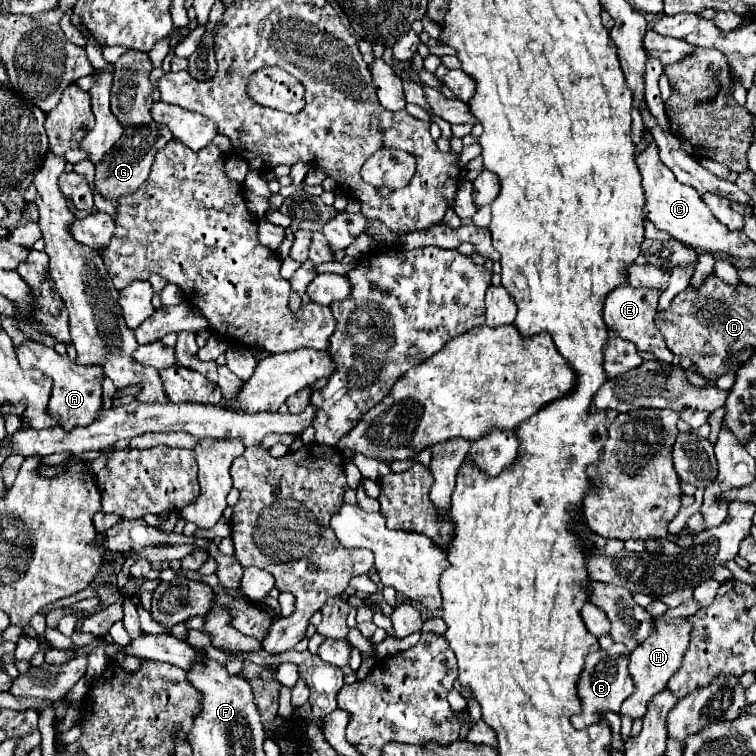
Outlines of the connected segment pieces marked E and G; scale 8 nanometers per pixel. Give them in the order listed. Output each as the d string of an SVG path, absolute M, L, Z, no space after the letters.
M619 285L615 287L611 293L607 293L605 303L603 303L603 321L607 323L607 327L613 329L615 335L621 335L623 339L629 339L637 345L639 351L649 351L653 355L657 355L661 361L671 363L675 355L669 353L659 329L655 327L653 317L657 315L657 299L659 299L659 291L657 289L635 289L631 285Z
M161 123L125 129L121 139L113 145L109 157L105 157L105 161L101 161L101 165L95 167L95 191L113 203L125 193L135 193L145 183L149 169L155 161L155 153L163 149L171 137L171 131Z

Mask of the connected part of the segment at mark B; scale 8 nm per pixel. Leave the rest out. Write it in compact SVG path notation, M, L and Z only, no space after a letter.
M613 643L609 649L599 649L599 651L589 653L585 657L585 665L583 665L583 671L577 681L577 695L581 699L581 713L571 717L571 725L575 729L583 729L587 725L599 723L601 715L605 715L607 711L619 713L621 703L633 691L633 679L629 677L627 663L629 663L629 649L625 649L625 645L621 645L621 643Z

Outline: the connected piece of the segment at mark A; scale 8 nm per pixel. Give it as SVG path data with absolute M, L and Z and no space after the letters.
M25 341L21 347L15 349L21 369L37 369L43 375L53 379L53 393L47 405L47 413L55 419L63 429L73 429L73 425L89 425L93 417L101 411L101 383L103 383L103 369L97 365L77 365L67 355L61 357L51 347L45 347L35 341Z

